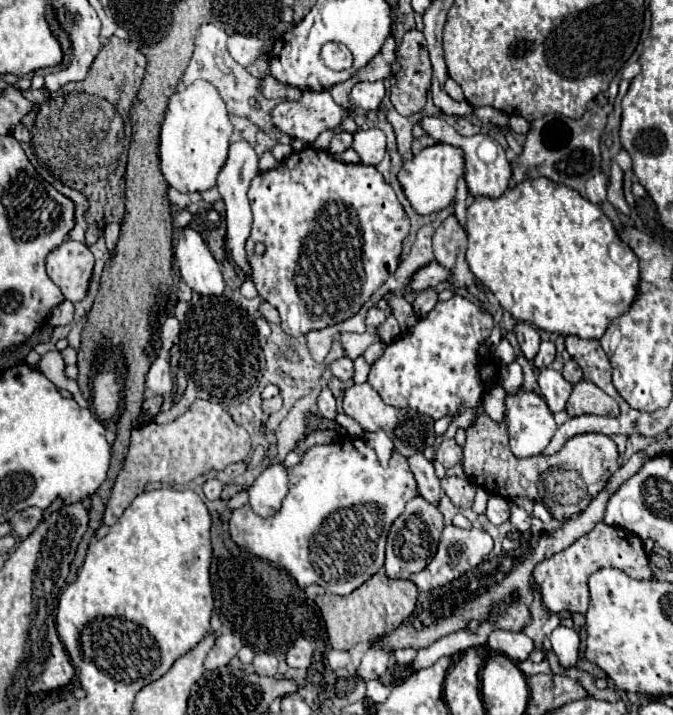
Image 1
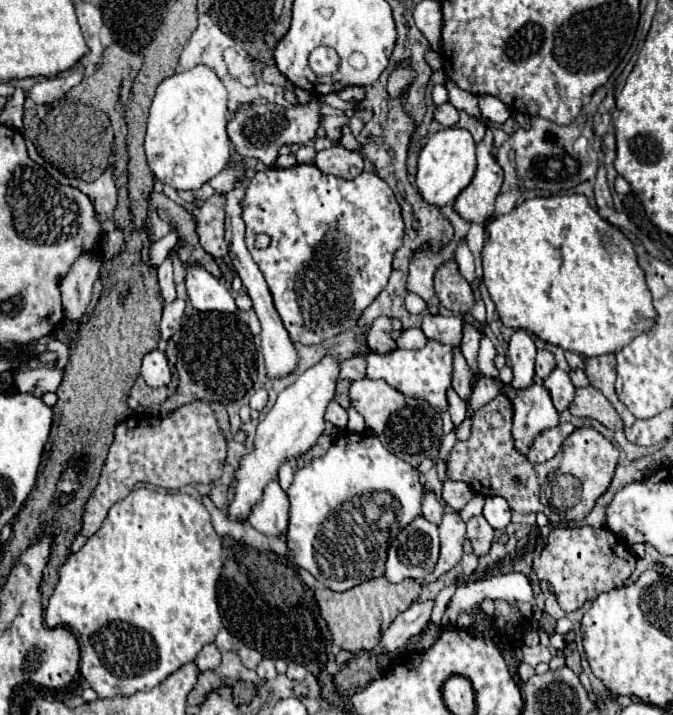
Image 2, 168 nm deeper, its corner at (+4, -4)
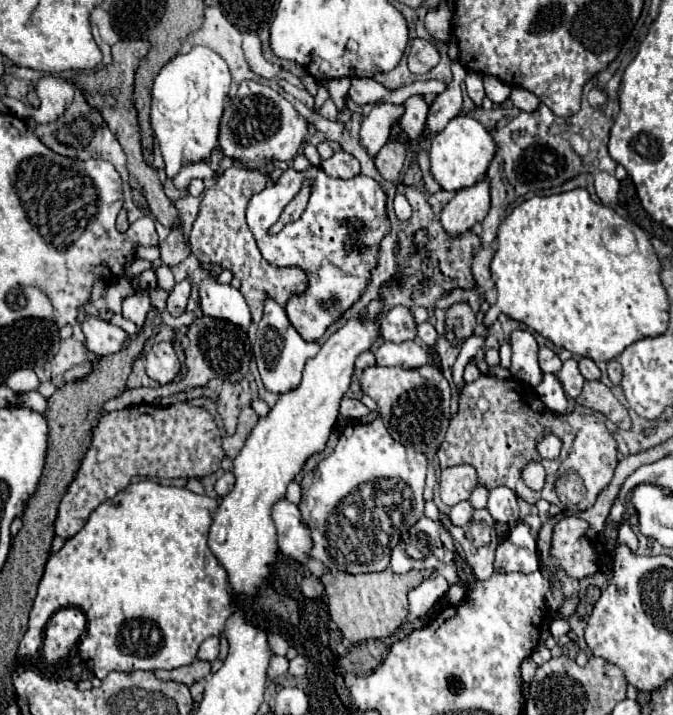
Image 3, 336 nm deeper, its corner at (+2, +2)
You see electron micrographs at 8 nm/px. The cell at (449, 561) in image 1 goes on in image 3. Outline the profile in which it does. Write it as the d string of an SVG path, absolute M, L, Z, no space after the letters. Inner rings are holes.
M461 501L457 503L455 507L451 507L451 523L453 525L465 525L471 521L471 515L473 515L473 507L469 501Z

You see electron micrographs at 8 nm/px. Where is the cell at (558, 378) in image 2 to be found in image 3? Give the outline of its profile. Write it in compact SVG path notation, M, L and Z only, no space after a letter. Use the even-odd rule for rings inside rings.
M577 359L565 361L565 363L563 363L563 369L559 371L557 377L559 377L559 381L561 381L563 389L565 389L565 395L567 395L569 399L575 399L575 397L581 393L585 379L583 379L579 367L577 367Z

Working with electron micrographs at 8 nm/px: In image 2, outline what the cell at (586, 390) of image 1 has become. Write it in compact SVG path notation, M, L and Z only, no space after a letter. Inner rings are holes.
M583 387L583 389L575 389L575 399L569 405L571 415L575 417L587 417L587 419L595 419L599 423L603 423L609 429L621 429L623 421L617 415L617 411L613 409L613 405L605 399L605 395L601 391L597 391L595 387Z

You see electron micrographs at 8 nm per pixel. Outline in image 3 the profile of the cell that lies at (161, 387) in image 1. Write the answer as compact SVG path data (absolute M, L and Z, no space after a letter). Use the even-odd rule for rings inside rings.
M155 343L145 357L147 375L155 381L169 383L179 373L179 359L171 343Z

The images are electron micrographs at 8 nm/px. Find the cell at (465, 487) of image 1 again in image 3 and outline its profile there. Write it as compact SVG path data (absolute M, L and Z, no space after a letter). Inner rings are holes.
M455 465L455 467L447 467L441 471L439 477L439 491L441 491L441 501L449 507L469 499L469 495L473 493L473 489L479 485L477 481L477 473L471 465Z

